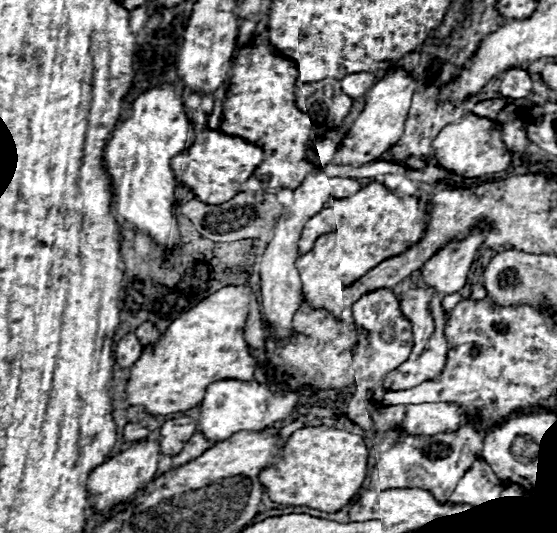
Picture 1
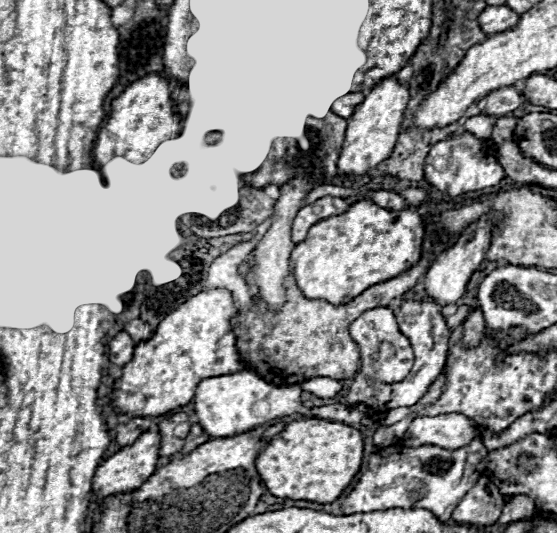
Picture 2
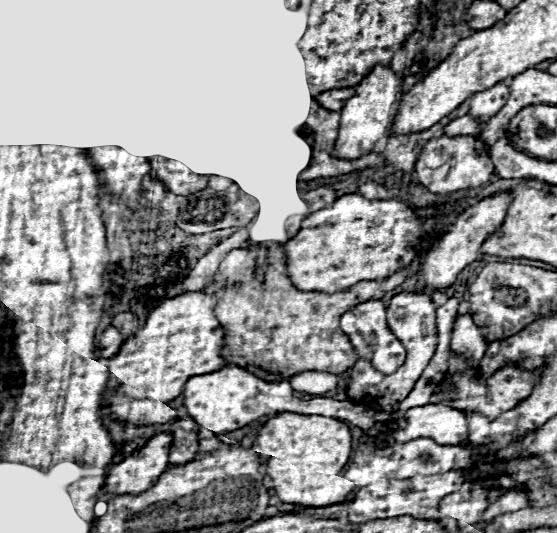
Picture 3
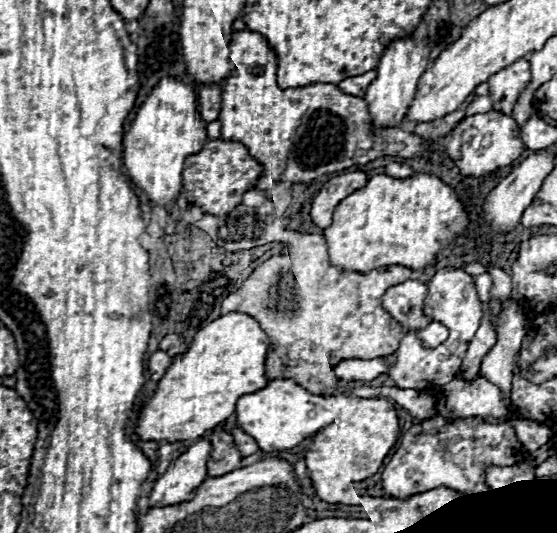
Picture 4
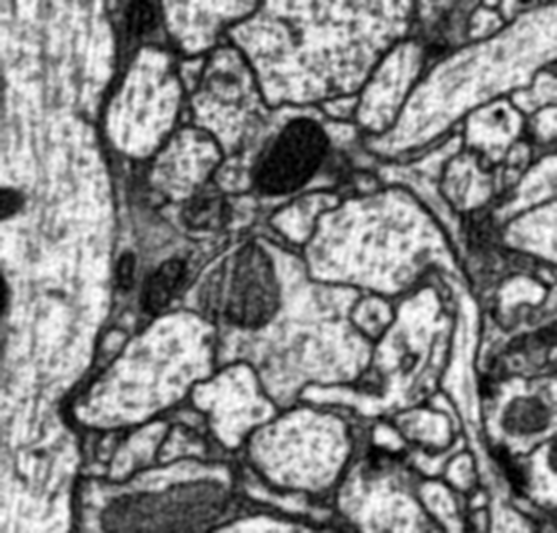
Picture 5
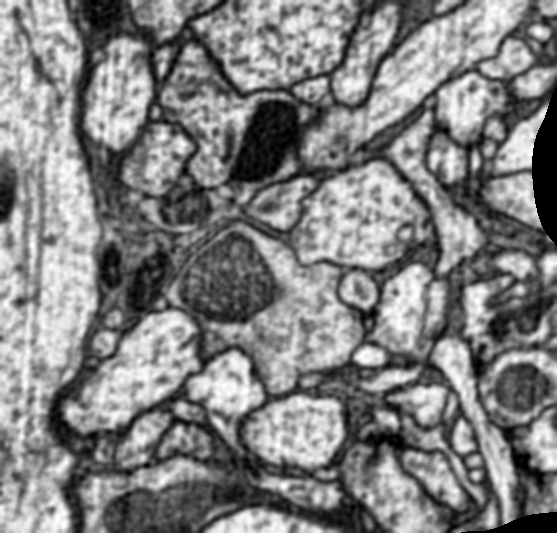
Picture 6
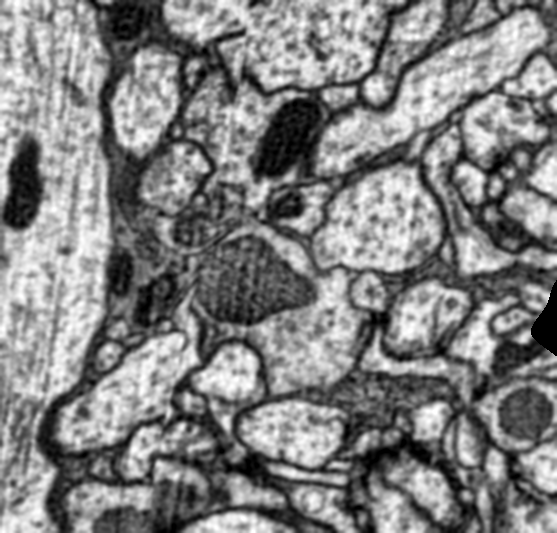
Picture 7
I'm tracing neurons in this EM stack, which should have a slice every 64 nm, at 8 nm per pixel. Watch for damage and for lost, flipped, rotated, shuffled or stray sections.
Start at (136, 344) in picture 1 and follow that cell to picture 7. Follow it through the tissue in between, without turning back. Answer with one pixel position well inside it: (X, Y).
(109, 357)

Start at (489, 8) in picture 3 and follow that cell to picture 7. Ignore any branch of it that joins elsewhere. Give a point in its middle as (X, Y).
(484, 12)

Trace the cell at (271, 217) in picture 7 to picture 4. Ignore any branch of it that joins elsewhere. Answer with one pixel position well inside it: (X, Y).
(322, 208)

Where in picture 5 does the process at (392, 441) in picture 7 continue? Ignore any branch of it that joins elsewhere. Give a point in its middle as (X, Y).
(384, 436)

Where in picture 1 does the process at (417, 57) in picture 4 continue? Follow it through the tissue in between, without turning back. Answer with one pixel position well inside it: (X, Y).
(382, 122)

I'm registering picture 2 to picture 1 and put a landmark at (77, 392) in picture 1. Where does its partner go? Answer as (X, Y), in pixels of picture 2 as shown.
(73, 392)

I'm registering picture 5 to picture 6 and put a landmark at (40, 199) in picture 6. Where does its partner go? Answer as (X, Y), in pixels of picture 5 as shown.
(59, 195)

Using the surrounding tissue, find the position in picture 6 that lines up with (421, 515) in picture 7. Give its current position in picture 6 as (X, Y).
(425, 503)

